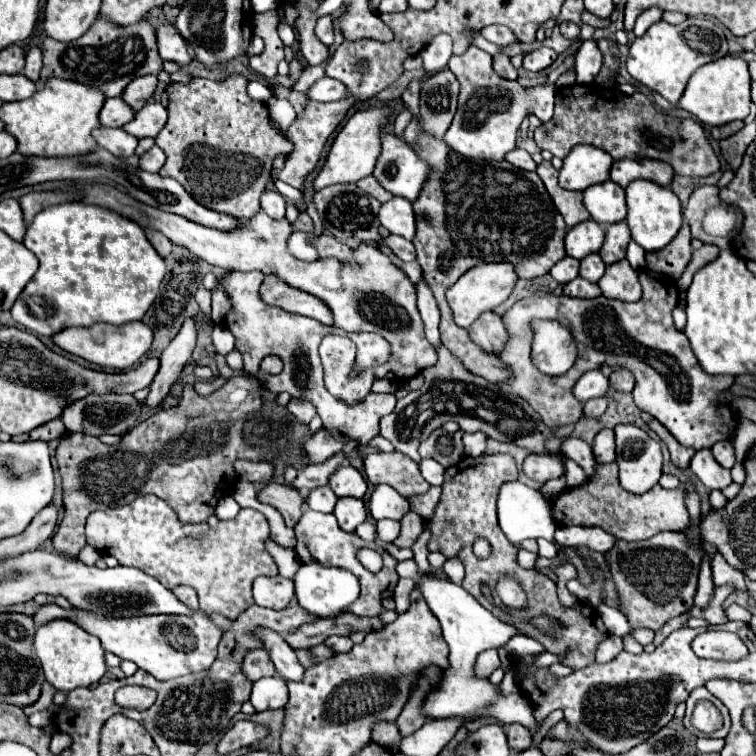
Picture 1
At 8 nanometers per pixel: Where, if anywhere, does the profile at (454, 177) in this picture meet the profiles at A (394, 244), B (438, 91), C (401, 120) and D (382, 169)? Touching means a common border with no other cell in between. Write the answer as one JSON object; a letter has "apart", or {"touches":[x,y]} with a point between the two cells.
{"A":{"touches":[415,250]},"B":{"touches":[420,116]},"C":{"touches":[409,120]},"D":{"touches":[418,158]}}

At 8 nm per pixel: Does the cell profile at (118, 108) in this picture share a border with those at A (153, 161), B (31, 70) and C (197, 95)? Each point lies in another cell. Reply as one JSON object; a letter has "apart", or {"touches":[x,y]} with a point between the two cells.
{"A":"apart","B":"apart","C":"apart"}

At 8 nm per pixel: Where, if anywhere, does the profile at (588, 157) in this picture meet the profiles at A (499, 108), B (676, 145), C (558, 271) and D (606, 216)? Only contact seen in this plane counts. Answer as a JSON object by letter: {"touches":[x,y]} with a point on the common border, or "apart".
{"A":"apart","B":{"touches":[591,145]},"C":"apart","D":{"touches":[594,185]}}

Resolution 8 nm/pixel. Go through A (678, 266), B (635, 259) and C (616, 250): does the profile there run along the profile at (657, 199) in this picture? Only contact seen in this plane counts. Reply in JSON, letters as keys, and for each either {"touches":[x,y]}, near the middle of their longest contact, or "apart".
{"A":{"touches":[669,242]},"B":{"touches":[639,245]},"C":{"touches":[629,229]}}

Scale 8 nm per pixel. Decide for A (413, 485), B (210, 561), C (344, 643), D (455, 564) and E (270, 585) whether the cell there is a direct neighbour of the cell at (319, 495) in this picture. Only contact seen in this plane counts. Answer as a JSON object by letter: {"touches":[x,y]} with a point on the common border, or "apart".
{"A":"apart","B":"apart","C":"apart","D":"apart","E":"apart"}

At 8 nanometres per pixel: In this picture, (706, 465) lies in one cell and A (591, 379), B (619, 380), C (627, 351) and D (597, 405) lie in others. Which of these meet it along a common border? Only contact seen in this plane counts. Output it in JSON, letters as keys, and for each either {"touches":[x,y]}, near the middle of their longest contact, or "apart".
{"A":"apart","B":"apart","C":{"touches":[702,449]},"D":"apart"}

